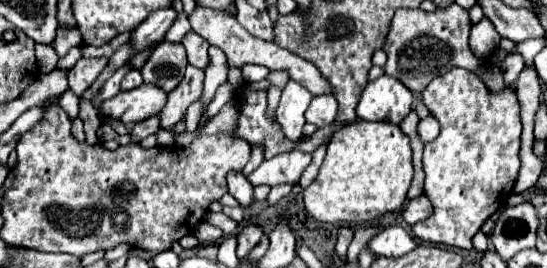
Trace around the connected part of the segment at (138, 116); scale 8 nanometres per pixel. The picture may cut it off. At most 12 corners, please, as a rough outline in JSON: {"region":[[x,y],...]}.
{"region":[[141,84],[103,102],[101,114],[133,124],[159,114],[167,92]]}

